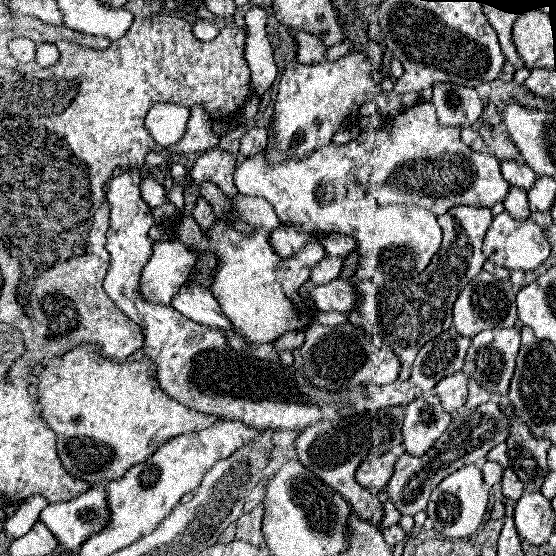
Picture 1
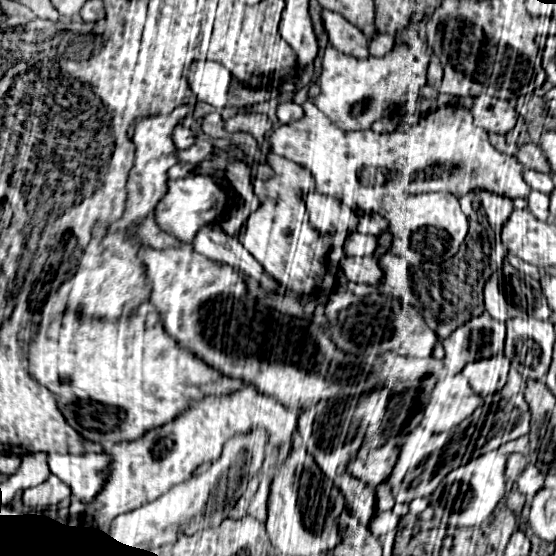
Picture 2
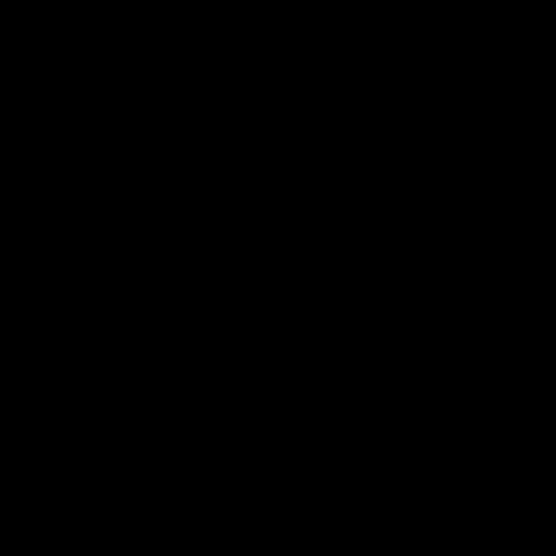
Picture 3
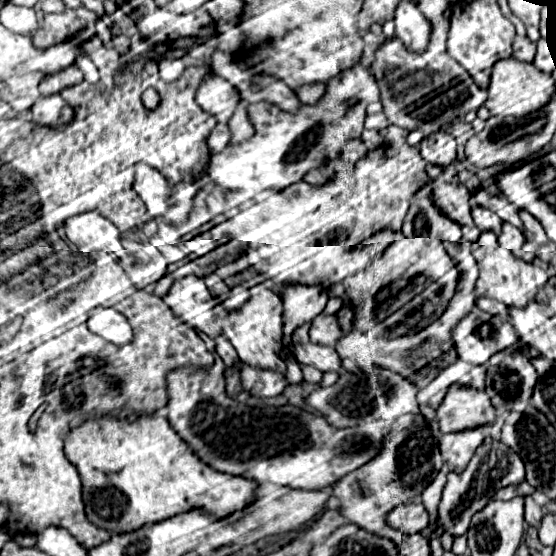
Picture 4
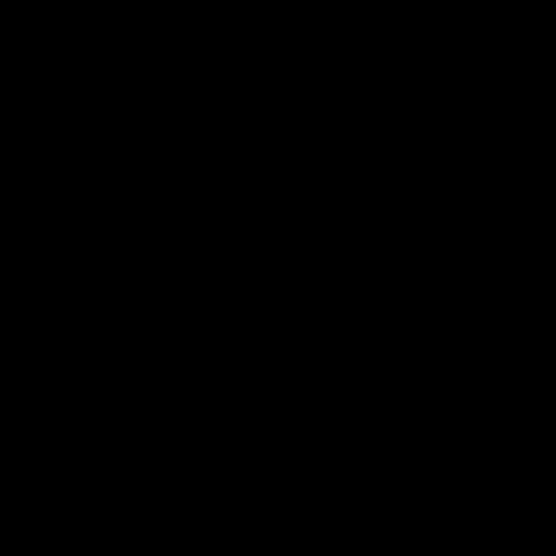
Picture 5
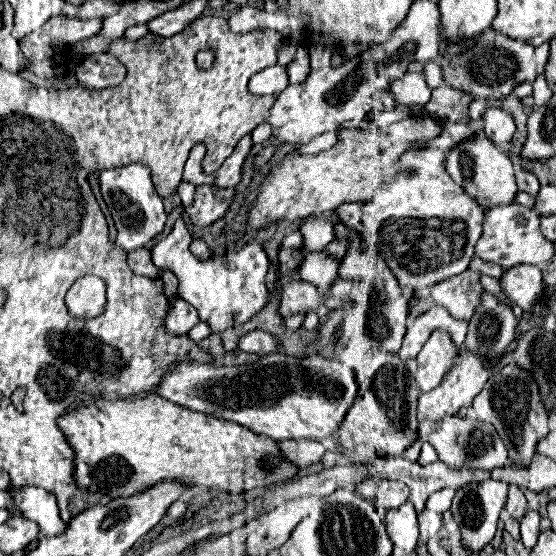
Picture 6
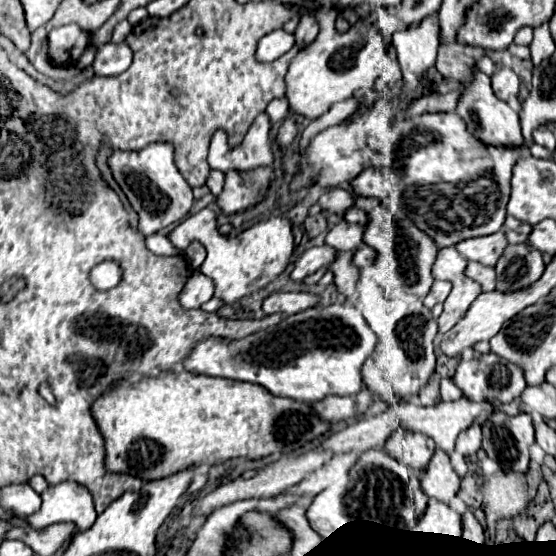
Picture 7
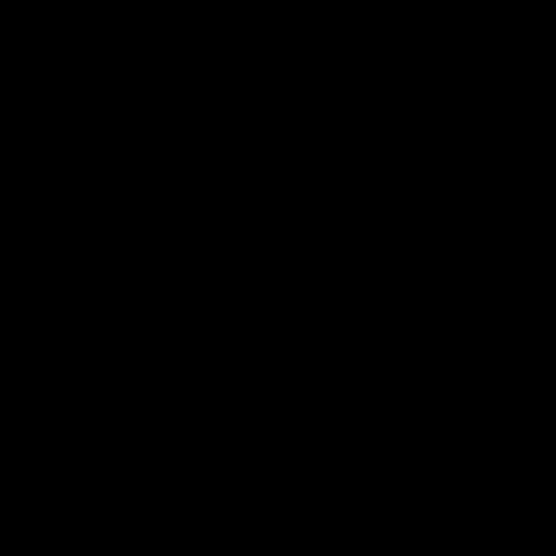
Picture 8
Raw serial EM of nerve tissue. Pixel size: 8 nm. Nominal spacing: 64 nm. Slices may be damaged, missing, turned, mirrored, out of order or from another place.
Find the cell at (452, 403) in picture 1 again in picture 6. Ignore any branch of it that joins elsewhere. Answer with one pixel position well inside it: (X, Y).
(439, 356)

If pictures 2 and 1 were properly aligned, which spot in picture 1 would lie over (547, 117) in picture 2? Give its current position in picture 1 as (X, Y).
(519, 106)

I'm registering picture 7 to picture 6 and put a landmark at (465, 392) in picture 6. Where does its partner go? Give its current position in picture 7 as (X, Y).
(481, 332)

